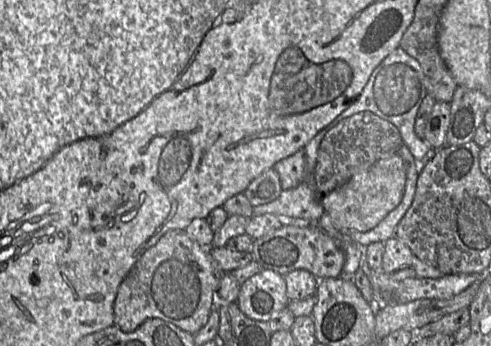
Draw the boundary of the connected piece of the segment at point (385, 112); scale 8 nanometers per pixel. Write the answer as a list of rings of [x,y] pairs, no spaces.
[[[402,48],[393,50],[373,70],[362,93],[336,118],[338,122],[363,111],[370,111],[391,122],[400,131],[403,143],[419,161],[432,147],[416,136],[414,124],[422,100],[427,95],[425,75],[419,62]]]

